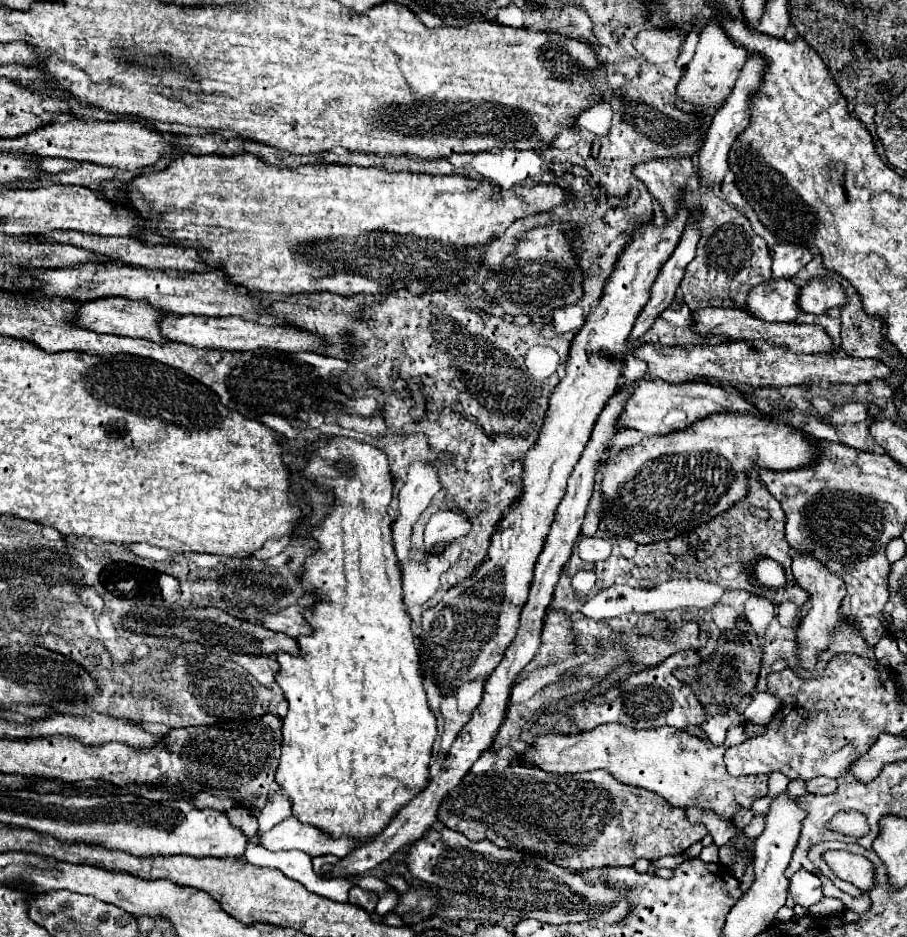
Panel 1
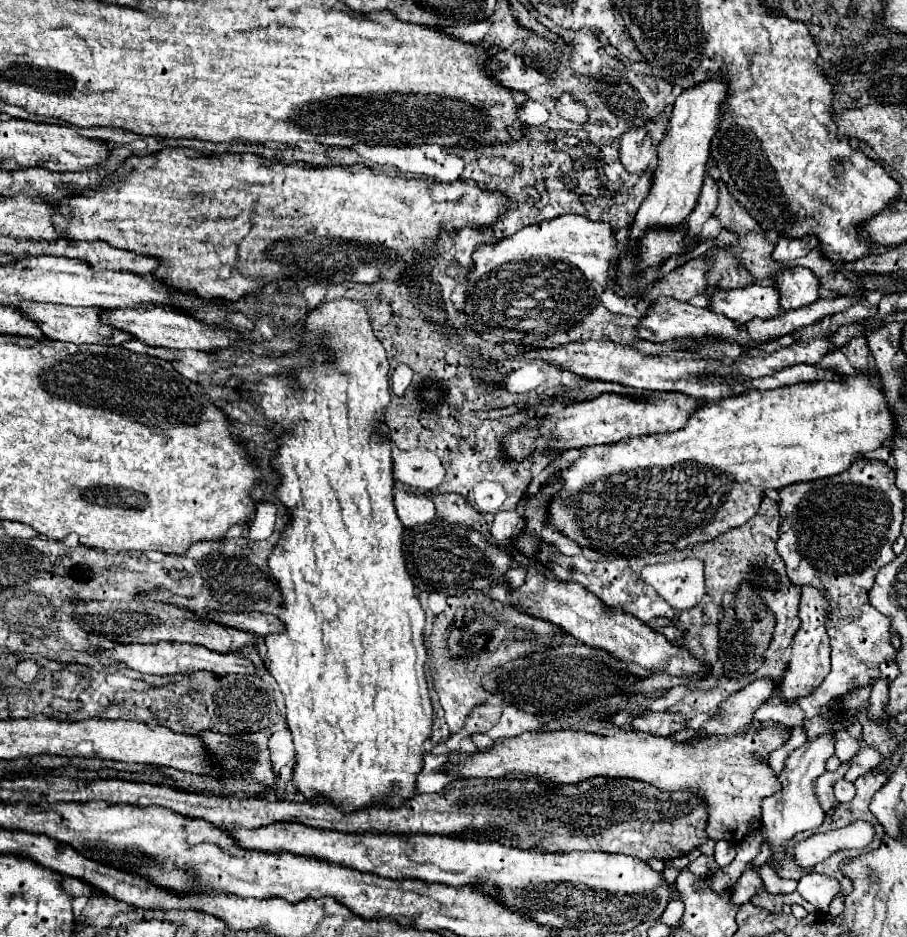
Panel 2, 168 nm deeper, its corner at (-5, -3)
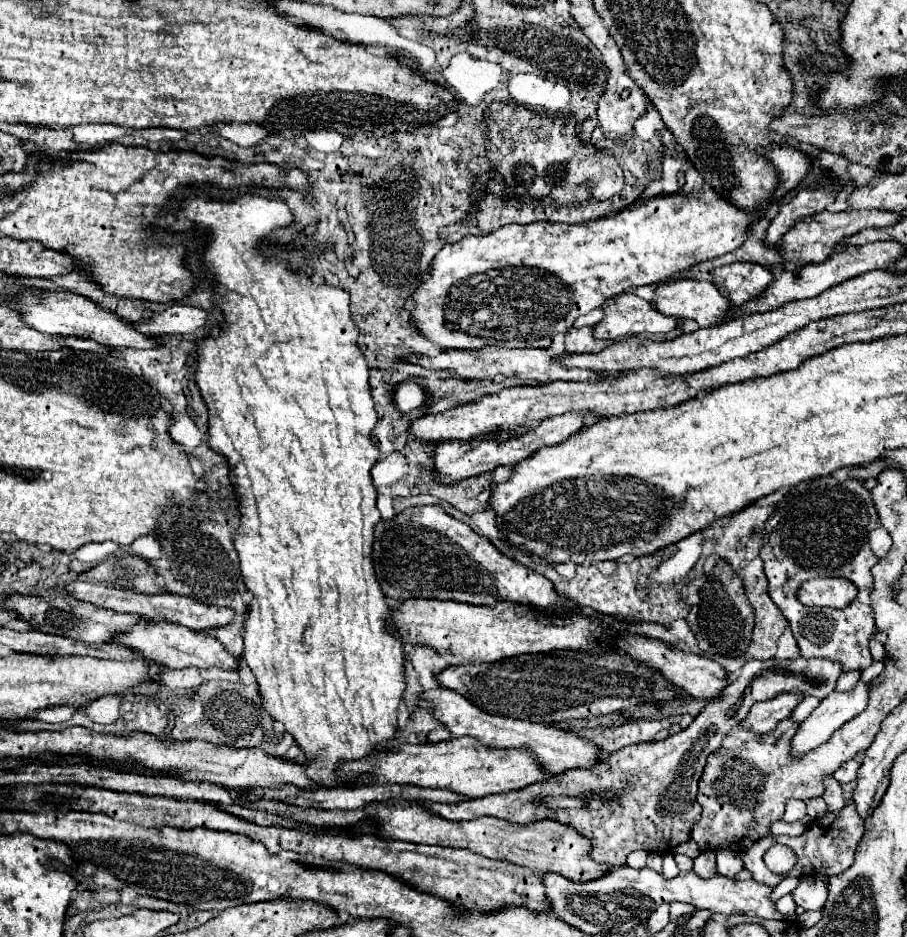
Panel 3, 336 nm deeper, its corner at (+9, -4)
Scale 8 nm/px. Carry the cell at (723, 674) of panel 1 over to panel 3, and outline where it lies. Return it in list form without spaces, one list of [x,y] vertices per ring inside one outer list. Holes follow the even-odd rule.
[[[718,561],[714,571],[706,577],[704,587],[700,589],[698,607],[700,607],[698,611],[700,635],[714,653],[726,657],[738,657],[744,653],[744,649],[748,649],[754,631],[754,609],[744,593],[744,585],[740,577],[732,571],[732,567],[726,561]]]

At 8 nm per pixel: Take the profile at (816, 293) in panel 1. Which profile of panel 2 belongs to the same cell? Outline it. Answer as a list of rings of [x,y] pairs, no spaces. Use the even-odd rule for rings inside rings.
[[[784,268],[774,274],[774,286],[782,296],[784,310],[796,310],[800,306],[812,304],[818,300],[818,278],[808,268]]]

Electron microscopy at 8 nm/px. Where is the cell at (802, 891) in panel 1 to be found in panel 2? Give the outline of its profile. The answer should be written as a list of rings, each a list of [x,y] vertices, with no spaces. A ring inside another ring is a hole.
[[[806,874],[798,882],[798,894],[818,912],[826,912],[832,898],[840,892],[840,882],[826,874]]]

